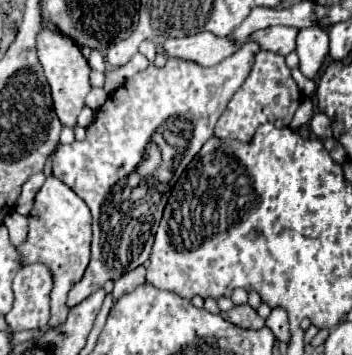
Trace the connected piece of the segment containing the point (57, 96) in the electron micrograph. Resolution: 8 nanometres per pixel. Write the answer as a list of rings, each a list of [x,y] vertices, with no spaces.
[[[43,30],[43,34],[39,34],[39,42],[37,42],[37,50],[39,50],[39,62],[45,70],[47,82],[51,86],[51,94],[53,94],[53,108],[55,114],[59,116],[63,126],[75,126],[79,112],[85,106],[85,96],[91,90],[89,84],[89,64],[83,58],[81,50],[77,48],[75,40],[65,38],[63,34],[55,34],[51,30]]]

